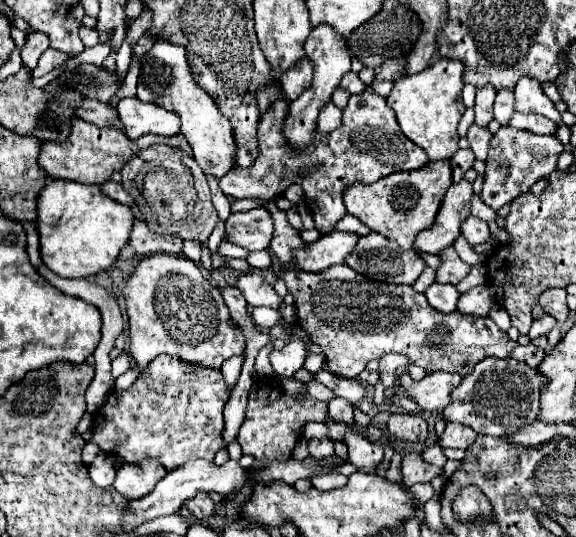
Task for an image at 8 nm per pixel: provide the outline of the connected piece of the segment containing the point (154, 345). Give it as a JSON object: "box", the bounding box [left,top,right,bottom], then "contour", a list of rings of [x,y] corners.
{"box":[124,254,246,370],"contour":[[[152,254],[146,256],[130,276],[128,284],[124,286],[126,310],[128,310],[128,326],[130,326],[130,354],[134,356],[140,370],[146,370],[148,364],[160,356],[176,356],[186,364],[196,364],[202,368],[220,370],[222,362],[230,356],[242,354],[246,348],[246,338],[240,328],[230,326],[230,312],[224,304],[224,298],[216,286],[212,286],[198,266],[182,256],[172,254]]]}

